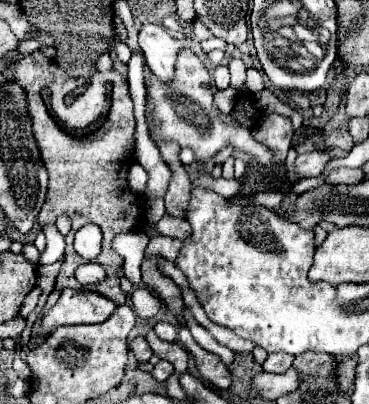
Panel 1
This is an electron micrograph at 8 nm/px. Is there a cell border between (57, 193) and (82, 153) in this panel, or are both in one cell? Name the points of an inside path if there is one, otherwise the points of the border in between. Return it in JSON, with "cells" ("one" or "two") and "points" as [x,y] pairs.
{"cells":"one","points":[[74,179]]}

